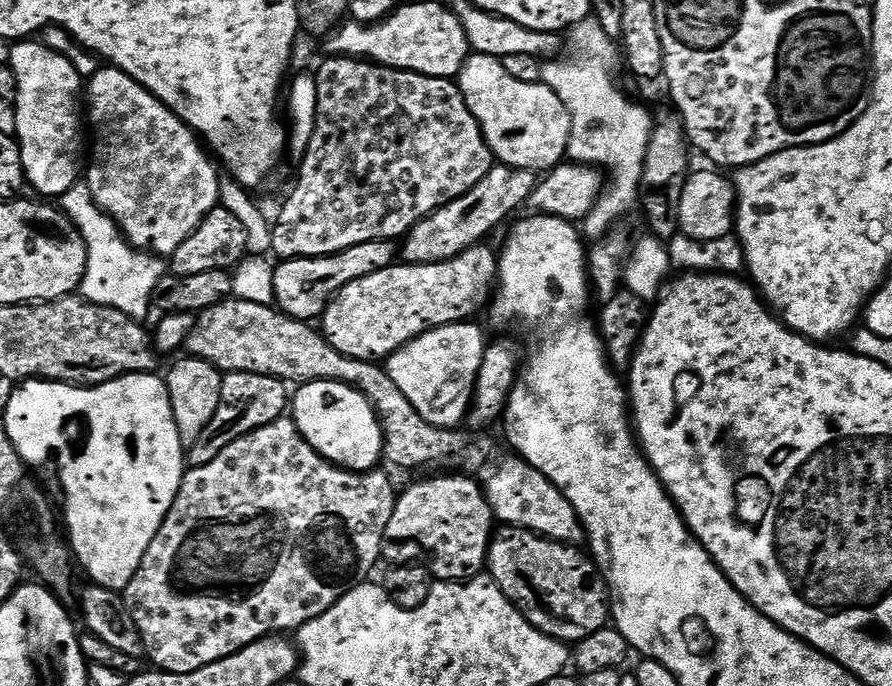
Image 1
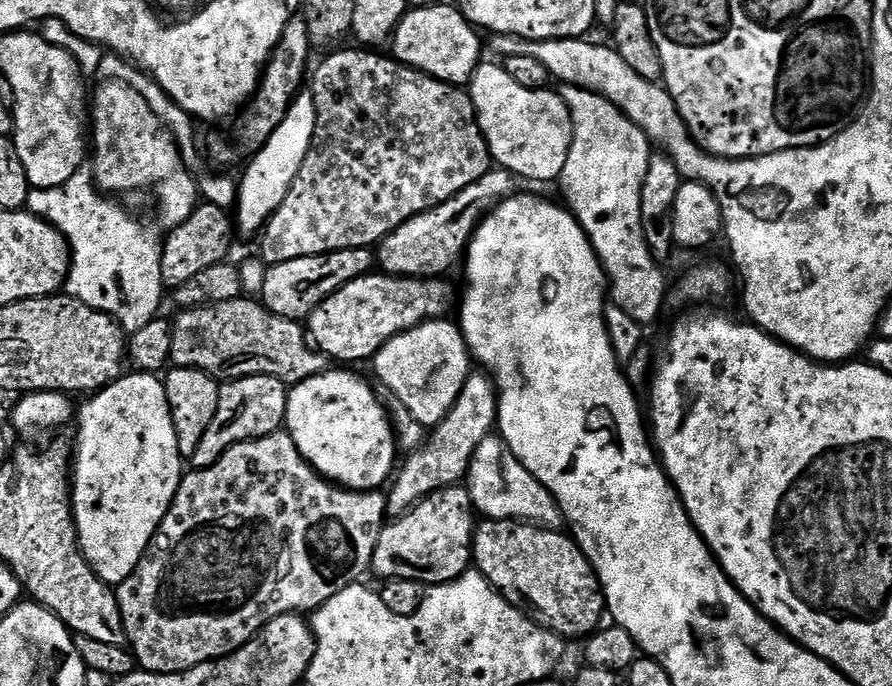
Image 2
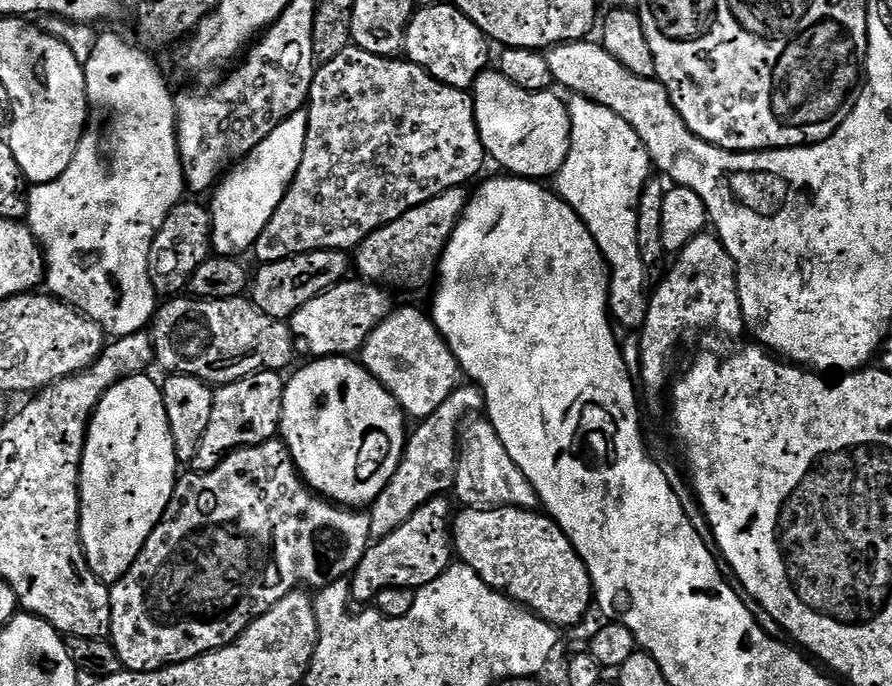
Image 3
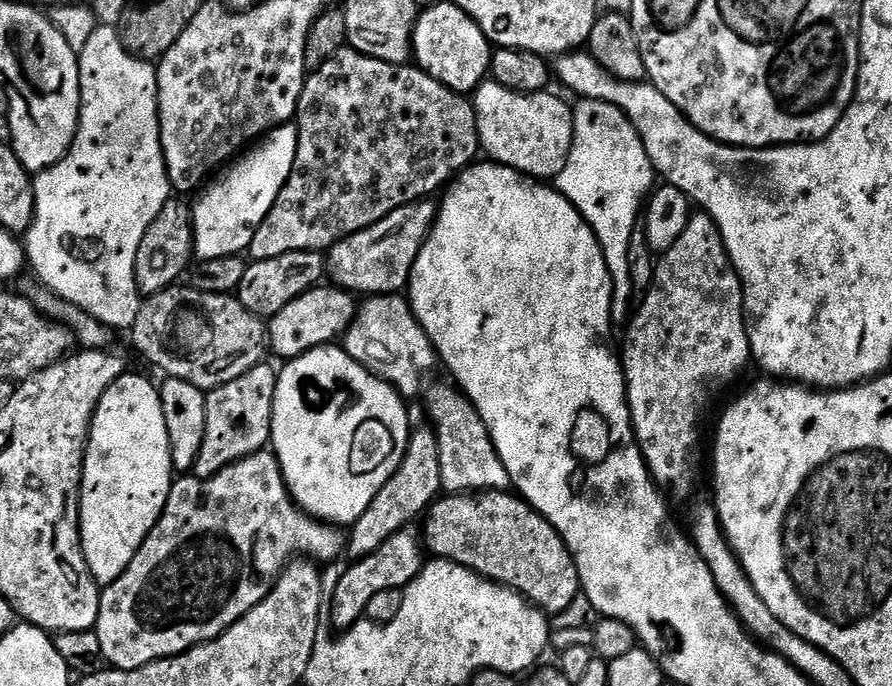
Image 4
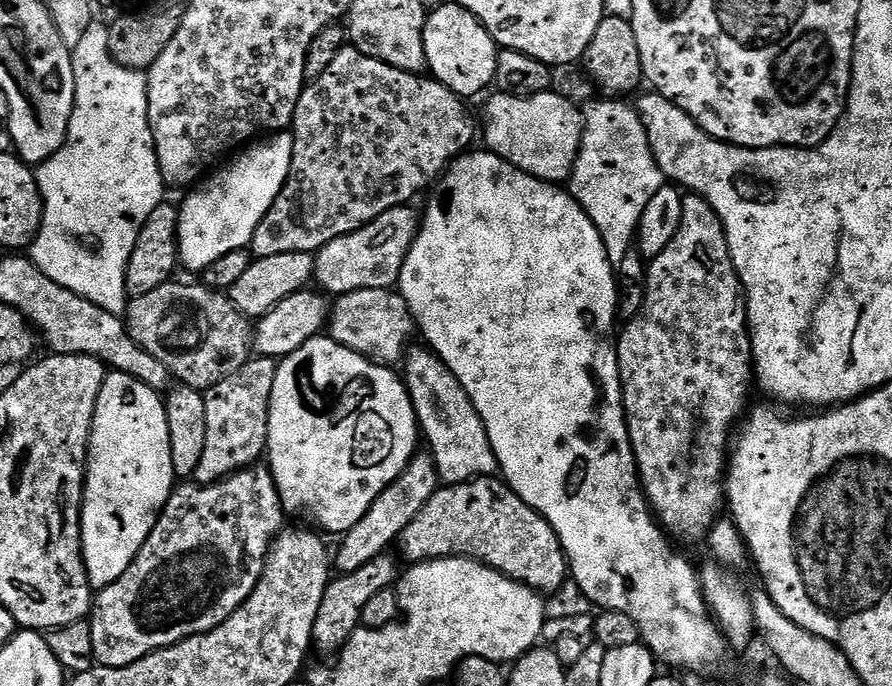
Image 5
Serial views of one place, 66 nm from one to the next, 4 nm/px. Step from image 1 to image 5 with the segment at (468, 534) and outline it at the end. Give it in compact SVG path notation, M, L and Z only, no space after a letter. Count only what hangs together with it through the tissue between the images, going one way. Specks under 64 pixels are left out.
M379 556L366 562L366 566L361 566L359 570L345 572L329 579L322 606L318 606L318 618L314 622L312 643L317 653L320 651L336 654L349 647L348 639L355 634L356 628L361 627L360 619L366 602L370 602L370 598L374 598L374 594L380 593L381 590L393 587L402 575L401 561L393 556Z

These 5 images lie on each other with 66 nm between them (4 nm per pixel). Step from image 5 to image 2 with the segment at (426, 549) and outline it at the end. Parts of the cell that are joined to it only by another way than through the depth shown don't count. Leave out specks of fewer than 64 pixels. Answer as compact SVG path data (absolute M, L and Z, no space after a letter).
M484 518L474 528L472 555L475 567L490 581L492 587L511 604L523 606L525 609L533 608L528 609L531 610L533 622L547 632L553 632L555 636L561 638L569 638L568 636L587 638L601 627L603 620L600 619L605 619L606 616L604 591L600 588L600 579L596 577L592 563L586 558L586 554L582 554L582 550L571 535L555 528L529 524L523 520Z

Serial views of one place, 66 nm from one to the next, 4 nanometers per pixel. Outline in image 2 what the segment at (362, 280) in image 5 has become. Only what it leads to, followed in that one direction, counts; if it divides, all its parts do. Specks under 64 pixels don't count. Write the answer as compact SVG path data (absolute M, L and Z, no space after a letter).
M493 167L478 182L466 186L454 198L442 202L437 208L426 210L398 226L378 245L378 268L389 276L415 276L417 278L440 278L452 267L461 263L472 235L480 221L502 200L517 191L517 177L505 168Z

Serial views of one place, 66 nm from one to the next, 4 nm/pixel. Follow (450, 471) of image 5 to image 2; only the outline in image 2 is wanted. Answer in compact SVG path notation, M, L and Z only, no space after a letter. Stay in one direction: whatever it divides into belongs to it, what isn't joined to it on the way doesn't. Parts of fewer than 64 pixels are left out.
M499 434L488 435L478 442L468 467L466 487L473 509L481 517L489 520L523 520L557 530L565 527L562 510L550 490L546 490L546 486L542 486L542 482L538 482L538 478L534 478L534 474L530 474L522 462L518 462L508 443Z

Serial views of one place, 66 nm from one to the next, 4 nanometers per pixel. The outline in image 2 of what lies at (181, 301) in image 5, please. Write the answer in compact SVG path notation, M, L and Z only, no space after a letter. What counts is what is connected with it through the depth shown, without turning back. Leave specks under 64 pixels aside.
M255 299L186 308L175 314L176 320L171 321L170 354L171 363L177 368L197 368L221 382L243 376L278 376L292 384L329 371L328 357L313 347L297 321L274 314Z

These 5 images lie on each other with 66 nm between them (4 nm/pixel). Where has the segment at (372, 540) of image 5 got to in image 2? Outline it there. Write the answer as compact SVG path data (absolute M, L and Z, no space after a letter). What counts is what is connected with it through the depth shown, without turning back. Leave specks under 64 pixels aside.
M483 370L469 371L466 382L454 402L454 406L442 418L442 422L431 429L424 443L407 457L404 465L399 465L392 489L387 489L387 515L395 518L409 512L419 500L430 494L459 485L468 475L474 450L482 438L493 433L497 427L499 396L496 394L496 381Z

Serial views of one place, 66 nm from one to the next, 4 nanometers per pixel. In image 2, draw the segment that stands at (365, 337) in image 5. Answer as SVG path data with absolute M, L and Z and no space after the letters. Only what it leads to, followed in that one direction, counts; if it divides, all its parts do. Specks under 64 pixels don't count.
M448 318L438 320L423 320L418 324L390 338L380 347L370 361L370 367L376 371L376 376L392 391L391 395L418 418L418 422L425 426L435 426L446 418L446 414L454 406L462 386L466 382L468 373L473 367L474 361L468 351L468 344L464 340L464 333L461 332L459 323L448 321Z

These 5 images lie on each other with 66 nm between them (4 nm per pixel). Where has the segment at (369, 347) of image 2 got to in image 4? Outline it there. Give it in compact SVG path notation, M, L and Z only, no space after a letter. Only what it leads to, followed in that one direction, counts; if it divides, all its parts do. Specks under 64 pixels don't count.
M317 286L311 288L290 302L290 306L282 306L278 314L267 321L268 343L271 351L281 356L281 361L293 360L296 356L306 354L315 348L323 348L339 341L348 331L358 311L358 300L353 293L335 286Z

